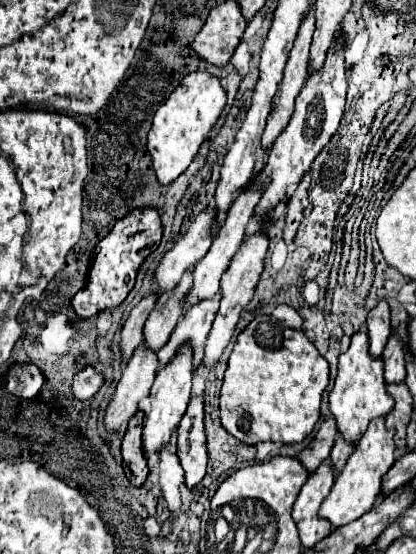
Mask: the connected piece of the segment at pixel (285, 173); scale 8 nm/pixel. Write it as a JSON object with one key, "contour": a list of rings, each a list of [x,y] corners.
{"contour":[[[335,38],[335,42],[331,44],[331,50],[327,52],[323,68],[309,72],[309,78],[307,78],[303,90],[299,92],[299,98],[295,100],[295,112],[291,116],[291,122],[287,124],[283,134],[279,134],[279,138],[273,142],[269,160],[263,168],[263,172],[259,174],[259,178],[269,178],[271,184],[265,188],[261,200],[255,208],[257,220],[261,220],[265,216],[265,212],[269,212],[269,208],[277,206],[279,202],[283,202],[287,198],[287,190],[291,186],[297,186],[297,182],[301,182],[303,174],[309,170],[315,156],[337,132],[339,120],[345,110],[345,94],[347,94],[343,48],[345,48],[343,40]]]}

